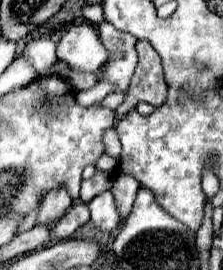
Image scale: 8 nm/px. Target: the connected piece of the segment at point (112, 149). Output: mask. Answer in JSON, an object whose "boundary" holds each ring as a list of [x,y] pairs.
{"boundary":[[[109,129],[105,133],[103,141],[105,141],[105,153],[111,155],[115,161],[119,161],[121,159],[121,143],[119,143],[119,139],[115,135],[115,129]]]}

